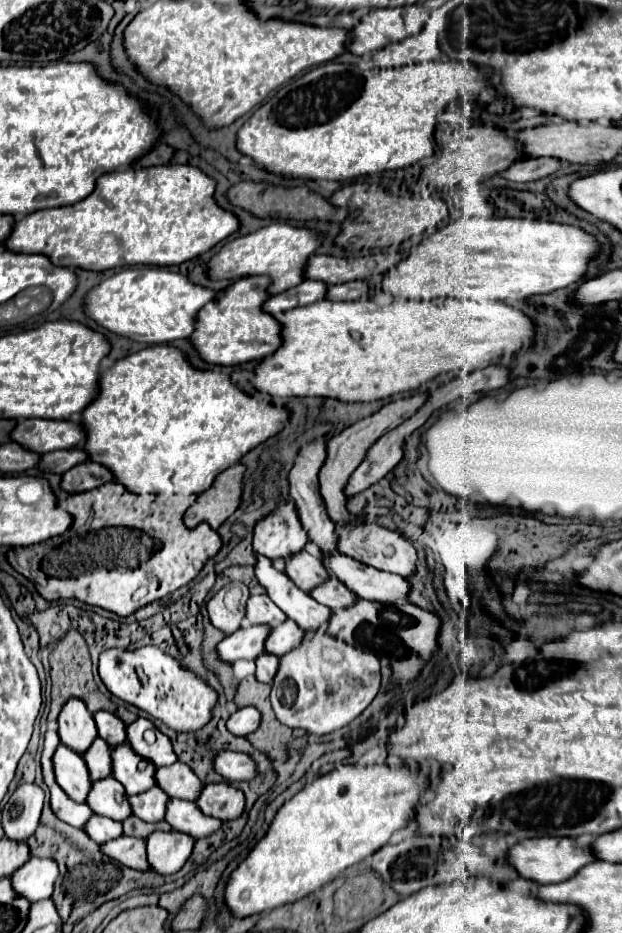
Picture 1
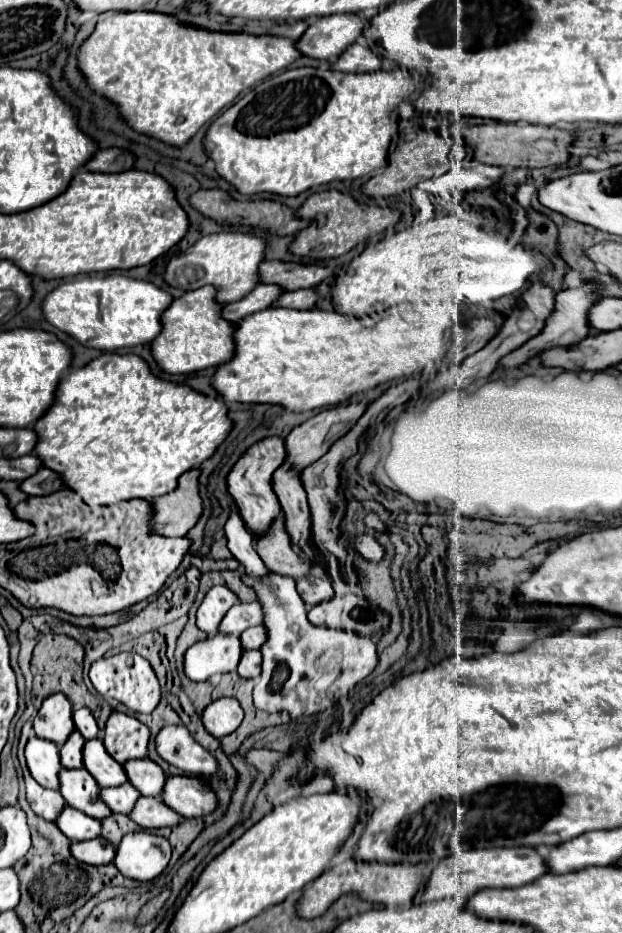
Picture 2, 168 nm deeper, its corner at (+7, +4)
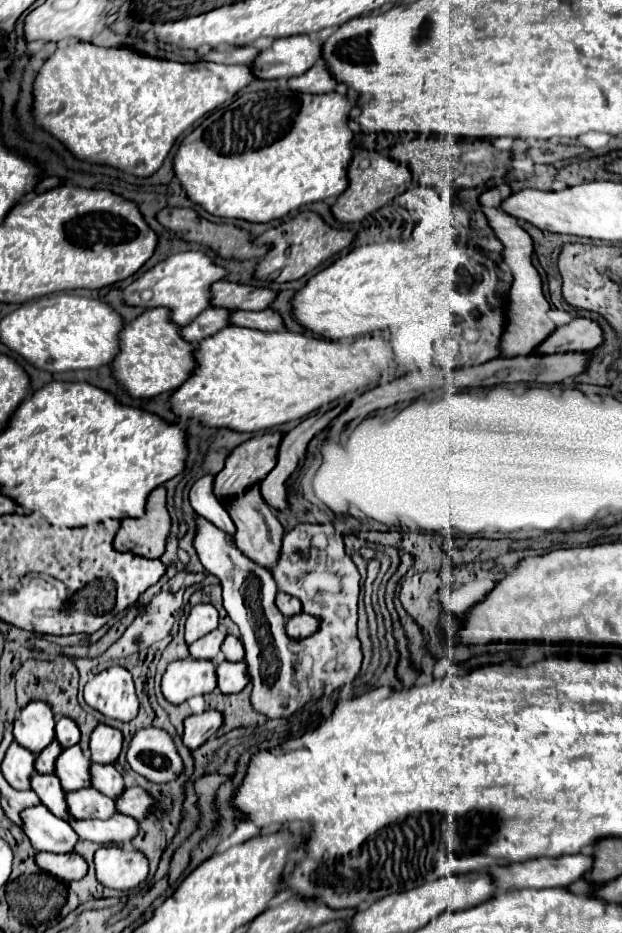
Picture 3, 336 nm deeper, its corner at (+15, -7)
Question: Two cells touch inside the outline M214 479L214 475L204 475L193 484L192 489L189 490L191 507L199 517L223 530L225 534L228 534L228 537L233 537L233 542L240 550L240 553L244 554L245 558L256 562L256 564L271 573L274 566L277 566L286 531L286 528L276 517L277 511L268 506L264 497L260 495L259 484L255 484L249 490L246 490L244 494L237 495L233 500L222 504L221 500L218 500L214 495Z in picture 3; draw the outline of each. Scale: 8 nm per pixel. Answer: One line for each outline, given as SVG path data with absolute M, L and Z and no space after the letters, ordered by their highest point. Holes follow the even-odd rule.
M204 475L199 478L189 490L189 503L199 517L223 530L228 537L234 537L236 526L226 507L214 495L214 479L214 475Z
M255 484L249 490L246 490L244 494L237 495L236 498L222 505L228 510L236 526L233 542L240 550L240 553L271 573L274 566L277 566L286 528L283 527L276 517L277 511L268 506L264 497L260 495L259 484Z

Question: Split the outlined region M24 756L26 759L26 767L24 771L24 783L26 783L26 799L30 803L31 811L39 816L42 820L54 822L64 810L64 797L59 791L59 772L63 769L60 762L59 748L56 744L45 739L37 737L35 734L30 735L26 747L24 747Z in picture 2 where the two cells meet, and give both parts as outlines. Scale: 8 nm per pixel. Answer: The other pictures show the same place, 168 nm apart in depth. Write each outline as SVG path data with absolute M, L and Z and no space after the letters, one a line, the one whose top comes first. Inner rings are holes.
M30 735L24 756L28 772L45 789L59 790L59 772L63 769L60 762L59 748L45 739Z
M24 767L24 783L26 783L26 799L30 803L31 811L42 820L54 822L64 810L64 797L59 790L45 789L39 785L28 769Z

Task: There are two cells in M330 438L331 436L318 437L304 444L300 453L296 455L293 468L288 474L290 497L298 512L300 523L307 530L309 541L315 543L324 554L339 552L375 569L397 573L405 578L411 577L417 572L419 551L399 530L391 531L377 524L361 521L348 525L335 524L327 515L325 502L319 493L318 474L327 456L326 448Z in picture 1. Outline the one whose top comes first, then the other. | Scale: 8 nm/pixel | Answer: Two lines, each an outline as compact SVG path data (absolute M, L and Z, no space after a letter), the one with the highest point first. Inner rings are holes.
M331 436L318 437L308 444L304 444L300 453L296 455L293 468L291 468L288 479L290 483L290 497L295 505L300 523L303 524L311 543L315 543L324 553L338 552L336 524L327 515L325 502L319 493L318 474L327 456L326 448Z
M358 522L354 524L336 524L337 546L340 554L352 557L365 565L388 573L397 573L409 578L417 572L419 551L411 540L399 530L385 529L377 524Z

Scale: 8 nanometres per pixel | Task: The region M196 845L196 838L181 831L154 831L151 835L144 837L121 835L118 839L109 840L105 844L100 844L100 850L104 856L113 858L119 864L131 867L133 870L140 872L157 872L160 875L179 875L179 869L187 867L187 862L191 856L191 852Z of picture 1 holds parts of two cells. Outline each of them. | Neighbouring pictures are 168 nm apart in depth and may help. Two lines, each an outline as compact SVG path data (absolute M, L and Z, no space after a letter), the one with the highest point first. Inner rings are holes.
M154 831L146 838L148 863L152 872L160 875L179 875L179 869L187 867L196 838L181 831Z
M121 835L118 839L100 844L104 856L113 858L119 864L140 872L152 871L148 863L147 841L144 837Z

